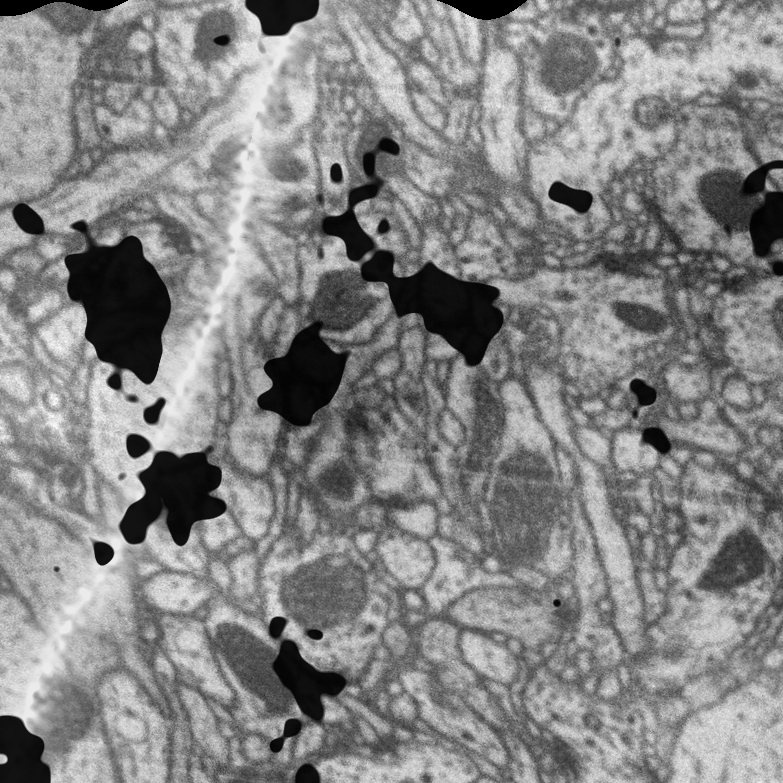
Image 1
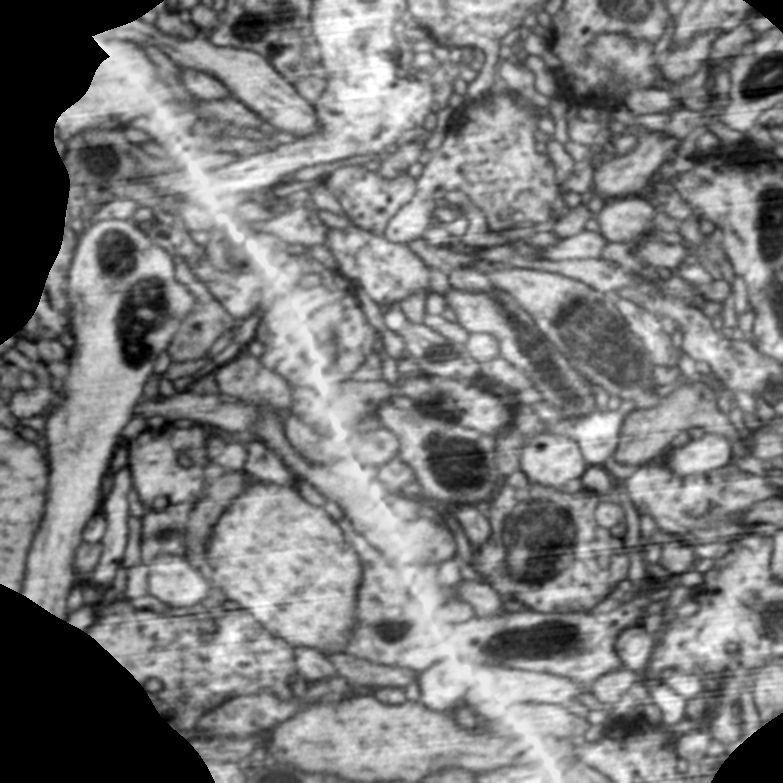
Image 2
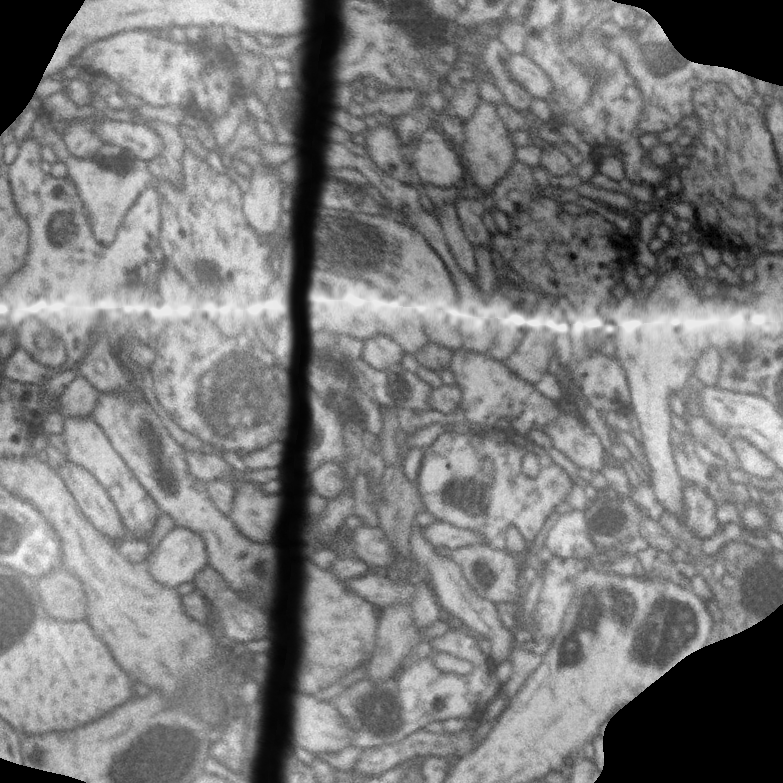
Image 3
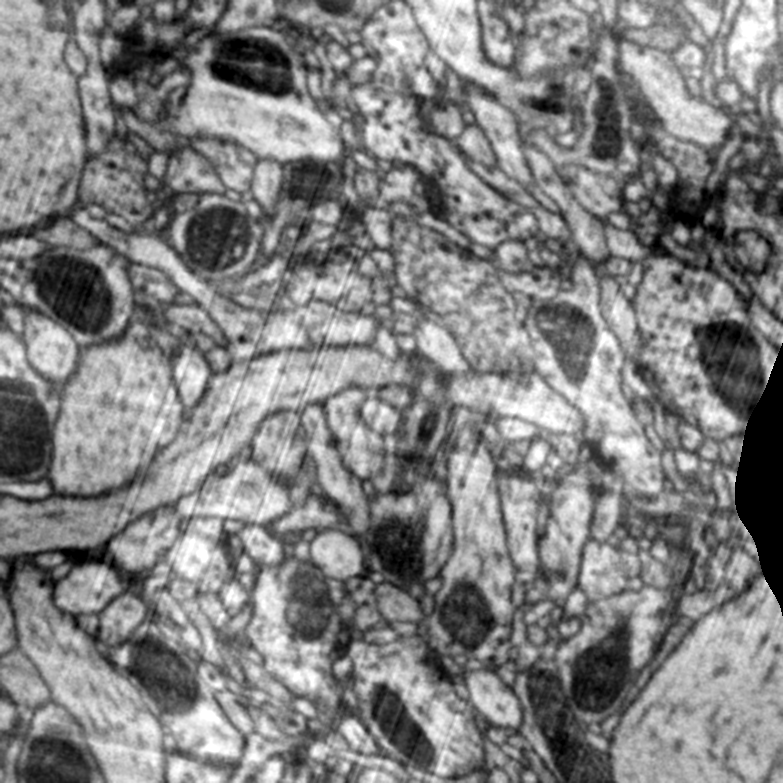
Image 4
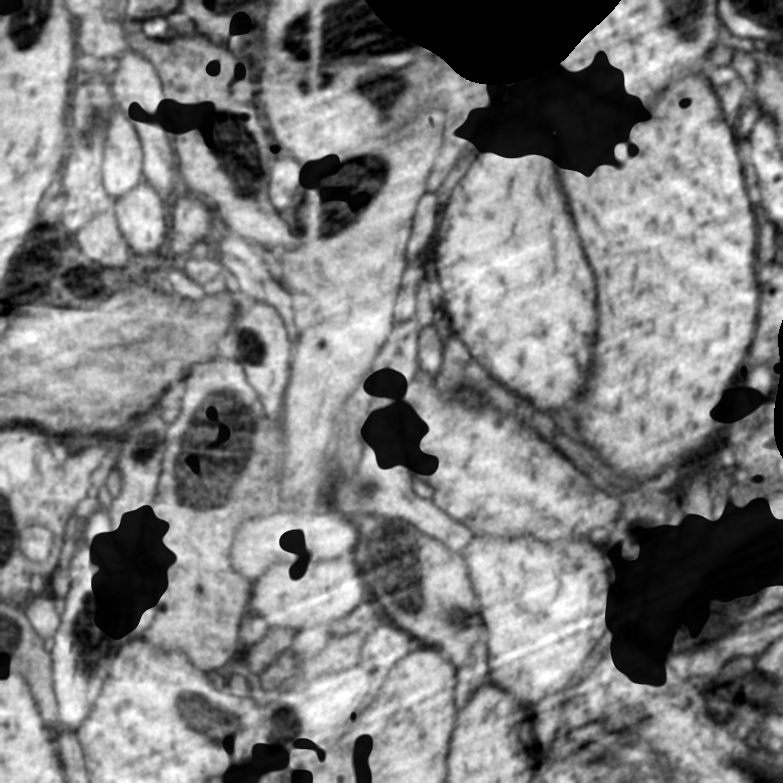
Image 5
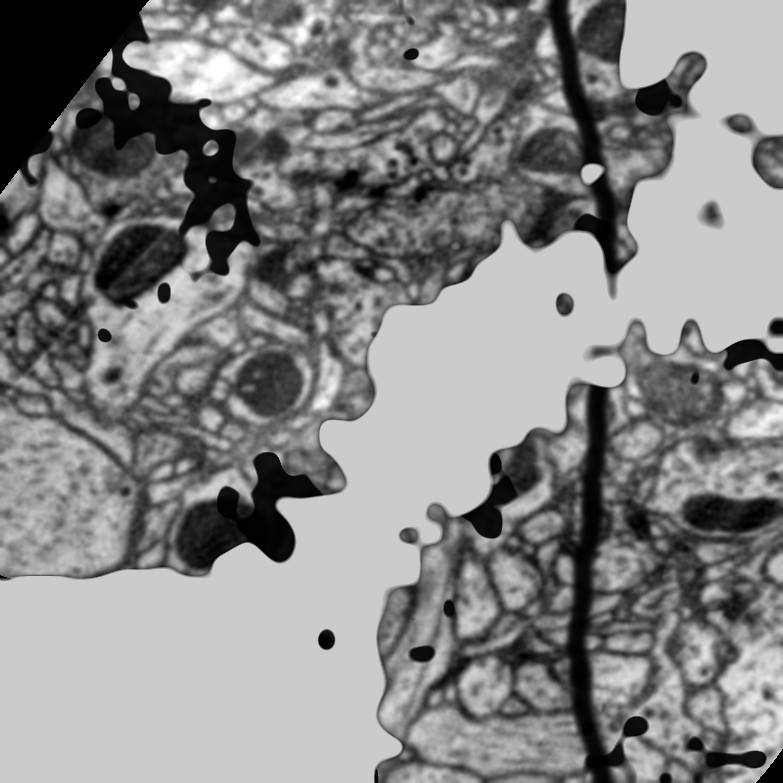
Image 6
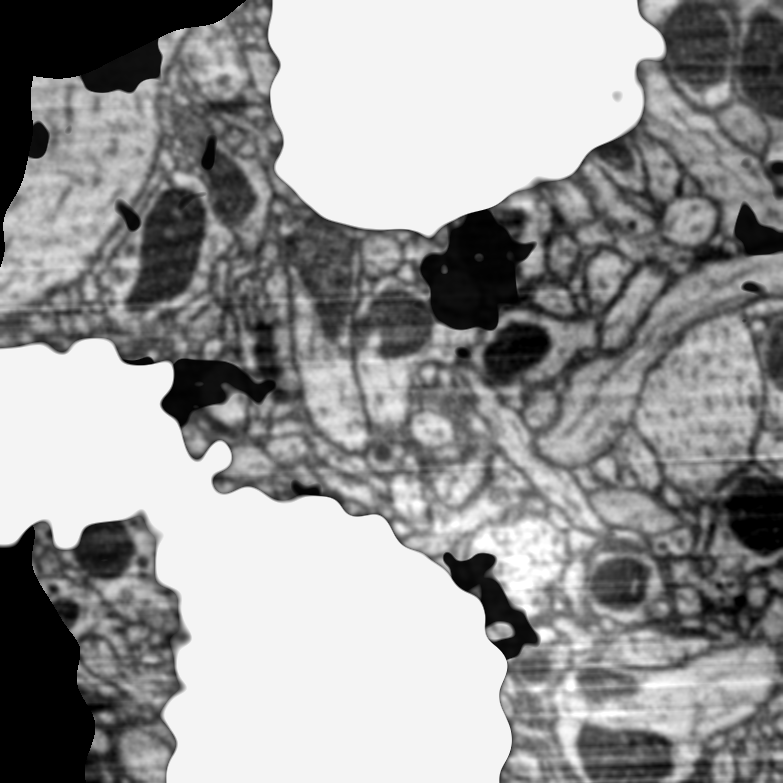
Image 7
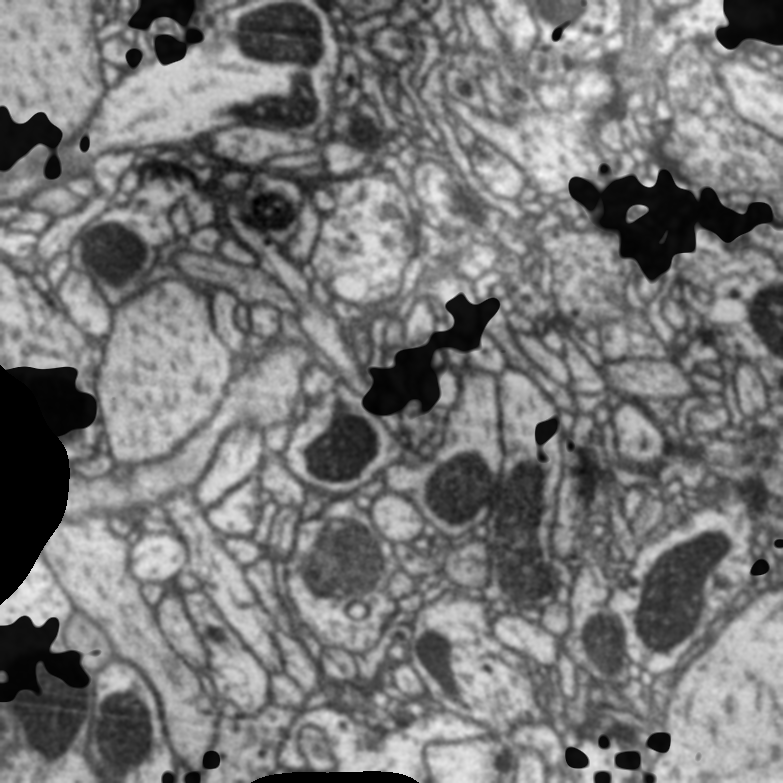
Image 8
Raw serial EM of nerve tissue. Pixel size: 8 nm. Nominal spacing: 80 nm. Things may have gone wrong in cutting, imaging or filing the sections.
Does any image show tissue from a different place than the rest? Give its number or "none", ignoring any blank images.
5

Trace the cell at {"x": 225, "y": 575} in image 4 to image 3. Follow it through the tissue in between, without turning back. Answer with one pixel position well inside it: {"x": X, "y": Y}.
{"x": 258, "y": 514}

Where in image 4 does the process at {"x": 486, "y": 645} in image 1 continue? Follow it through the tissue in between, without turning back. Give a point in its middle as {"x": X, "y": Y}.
{"x": 495, "y": 699}

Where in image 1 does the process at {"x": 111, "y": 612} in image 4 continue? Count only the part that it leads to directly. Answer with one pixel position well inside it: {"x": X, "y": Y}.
{"x": 209, "y": 740}

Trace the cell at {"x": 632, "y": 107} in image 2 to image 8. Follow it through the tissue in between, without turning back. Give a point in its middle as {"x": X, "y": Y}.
{"x": 752, "y": 393}

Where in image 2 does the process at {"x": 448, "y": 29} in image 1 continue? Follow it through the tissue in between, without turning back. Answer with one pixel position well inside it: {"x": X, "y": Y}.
{"x": 230, "y": 109}

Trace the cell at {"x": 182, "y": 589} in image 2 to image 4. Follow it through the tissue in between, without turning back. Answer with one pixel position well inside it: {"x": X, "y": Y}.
{"x": 51, "y": 349}

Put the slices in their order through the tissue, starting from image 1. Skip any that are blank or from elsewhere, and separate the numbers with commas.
1, 2, 3, 8, 7, 6, 4

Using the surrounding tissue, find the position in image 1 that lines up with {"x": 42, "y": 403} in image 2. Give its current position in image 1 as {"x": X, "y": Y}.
{"x": 120, "y": 128}

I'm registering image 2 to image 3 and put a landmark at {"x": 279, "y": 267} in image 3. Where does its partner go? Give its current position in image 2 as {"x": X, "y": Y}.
{"x": 646, "y": 462}

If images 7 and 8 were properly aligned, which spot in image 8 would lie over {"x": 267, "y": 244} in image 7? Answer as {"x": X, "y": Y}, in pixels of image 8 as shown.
{"x": 573, "y": 589}

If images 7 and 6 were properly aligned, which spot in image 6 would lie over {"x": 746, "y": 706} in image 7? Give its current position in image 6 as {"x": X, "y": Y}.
{"x": 87, "y": 385}

